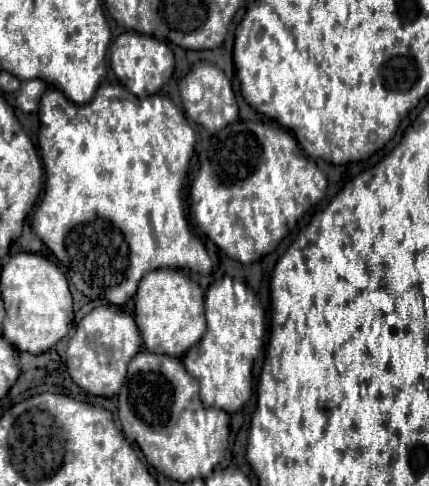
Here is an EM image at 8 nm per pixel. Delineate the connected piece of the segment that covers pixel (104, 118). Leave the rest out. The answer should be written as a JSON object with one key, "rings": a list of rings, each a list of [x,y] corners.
{"rings":[[[103,84],[103,86],[99,86],[95,98],[89,104],[75,106],[75,102],[65,98],[63,92],[47,90],[43,94],[43,98],[41,98],[39,120],[41,120],[39,152],[41,152],[41,158],[43,158],[47,182],[45,182],[45,194],[41,198],[41,204],[35,210],[31,226],[33,226],[33,232],[43,240],[43,244],[53,252],[53,256],[65,266],[69,280],[73,282],[73,286],[83,296],[93,298],[93,300],[103,298],[103,300],[119,306],[119,304],[125,304],[137,292],[139,280],[151,270],[159,270],[159,268],[177,268],[177,270],[189,268],[189,270],[199,272],[199,274],[211,274],[213,262],[211,262],[203,242],[197,236],[193,236],[193,232],[189,230],[181,197],[181,190],[187,178],[189,160],[191,160],[193,150],[195,150],[195,132],[189,126],[189,122],[183,116],[183,112],[167,96],[153,94],[153,96],[147,96],[147,98],[141,100],[135,94],[131,94],[127,88],[123,88],[121,84]]]}

